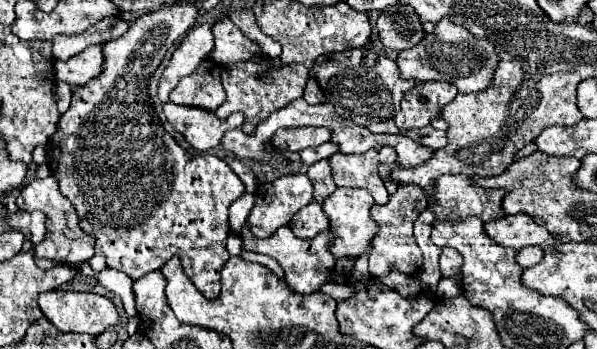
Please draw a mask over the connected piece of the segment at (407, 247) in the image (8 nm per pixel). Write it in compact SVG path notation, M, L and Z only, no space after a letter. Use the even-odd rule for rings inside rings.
M399 184L397 192L389 198L387 204L373 204L371 216L379 226L377 240L373 240L373 248L369 252L369 272L375 278L387 276L391 270L397 270L407 276L415 276L423 266L423 254L413 240L413 224L417 216L427 208L427 198L421 188L415 184Z

